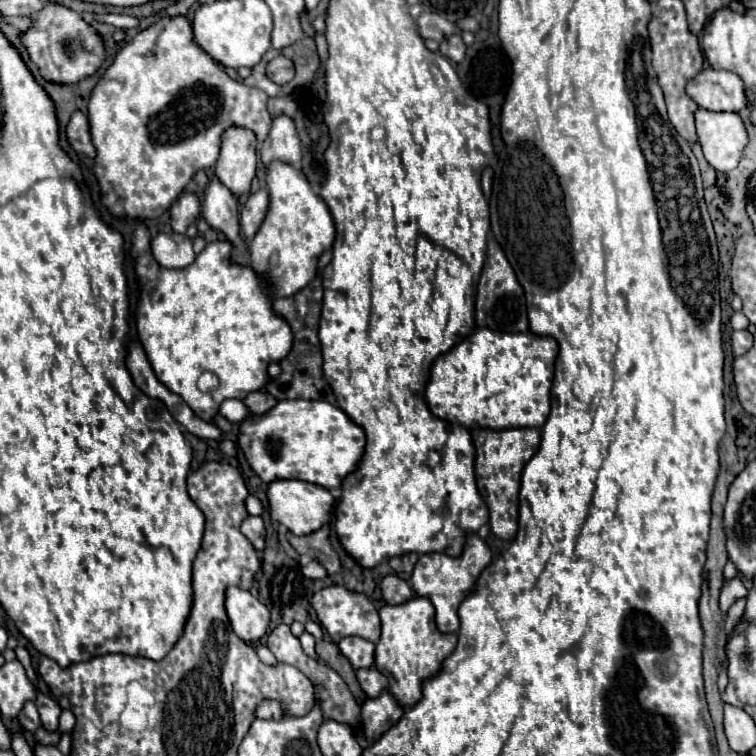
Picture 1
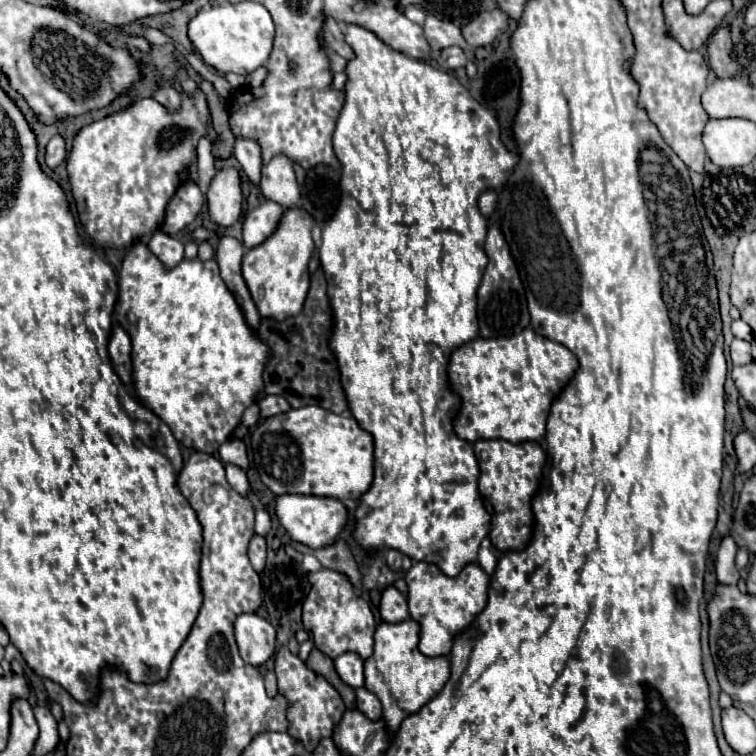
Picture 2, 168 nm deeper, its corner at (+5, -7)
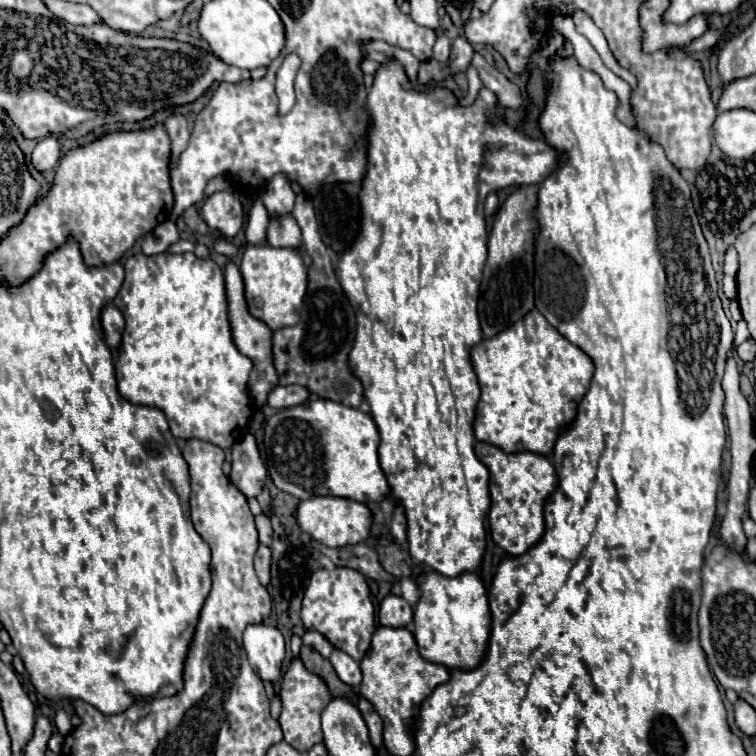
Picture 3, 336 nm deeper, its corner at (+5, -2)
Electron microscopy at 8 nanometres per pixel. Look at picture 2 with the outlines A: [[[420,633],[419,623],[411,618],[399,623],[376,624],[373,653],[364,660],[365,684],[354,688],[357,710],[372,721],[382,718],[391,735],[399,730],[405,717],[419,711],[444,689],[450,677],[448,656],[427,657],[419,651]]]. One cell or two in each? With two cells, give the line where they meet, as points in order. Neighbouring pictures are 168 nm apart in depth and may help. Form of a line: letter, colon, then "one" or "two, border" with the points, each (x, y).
A: two, border (364, 686), (380, 702), (382, 717)

